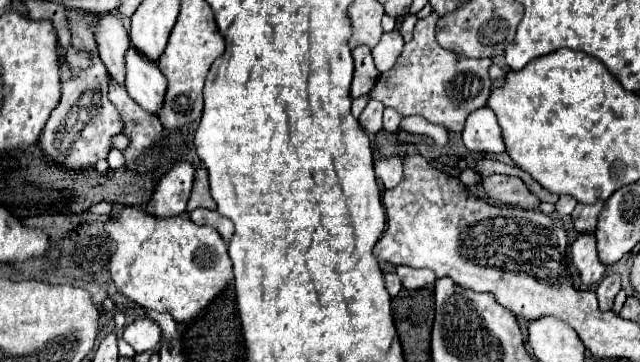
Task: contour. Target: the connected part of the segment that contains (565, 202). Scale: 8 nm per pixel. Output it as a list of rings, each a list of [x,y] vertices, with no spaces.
[[[561,195],[555,207],[557,207],[557,213],[559,213],[559,215],[571,215],[573,209],[575,209],[575,205],[577,205],[577,201],[575,201],[573,197],[569,197],[569,195]]]

